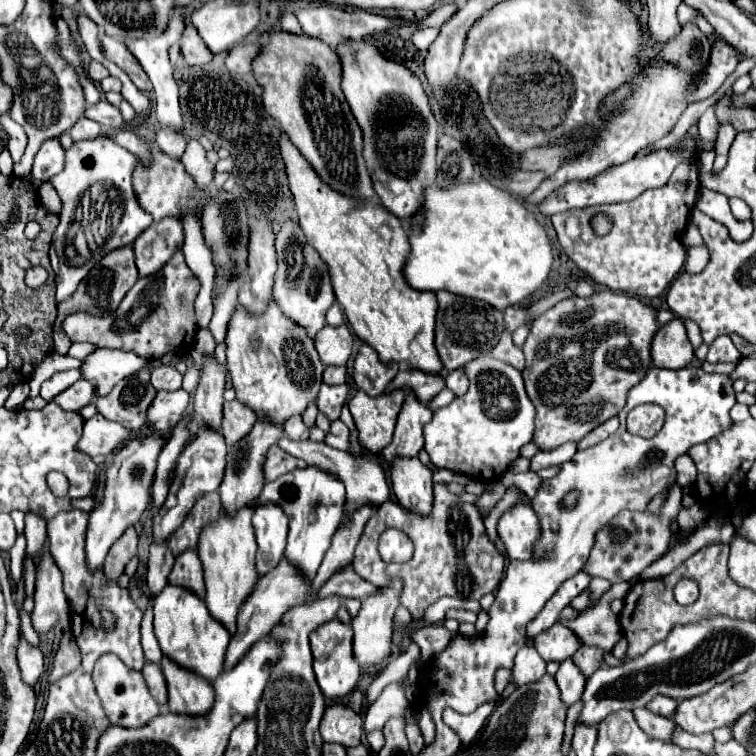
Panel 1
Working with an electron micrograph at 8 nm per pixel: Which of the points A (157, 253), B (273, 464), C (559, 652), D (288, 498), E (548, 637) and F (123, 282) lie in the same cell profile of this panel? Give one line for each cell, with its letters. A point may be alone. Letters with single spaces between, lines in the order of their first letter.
A
B
C E
D
F

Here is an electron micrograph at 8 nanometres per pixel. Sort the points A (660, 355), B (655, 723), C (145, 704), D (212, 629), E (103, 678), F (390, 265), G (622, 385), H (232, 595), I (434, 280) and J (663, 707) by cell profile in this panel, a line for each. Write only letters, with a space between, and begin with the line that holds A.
A
B
C E
D
F
G
H
I
J

